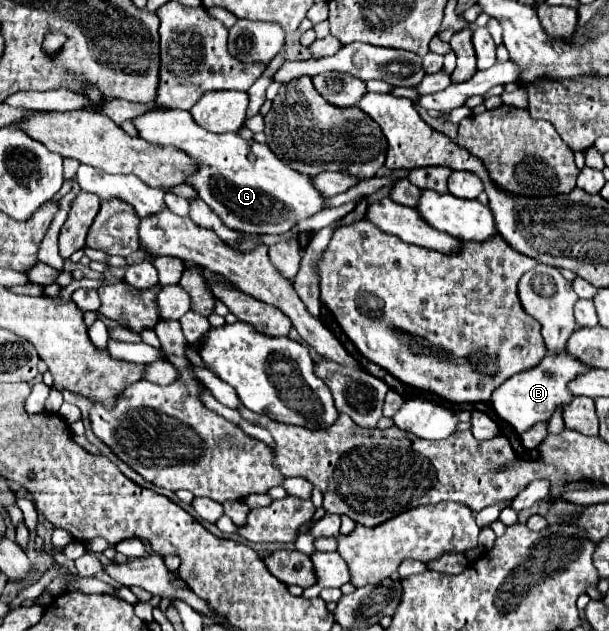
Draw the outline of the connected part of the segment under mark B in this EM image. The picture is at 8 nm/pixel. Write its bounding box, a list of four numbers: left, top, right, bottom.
[491,353,589,433]

